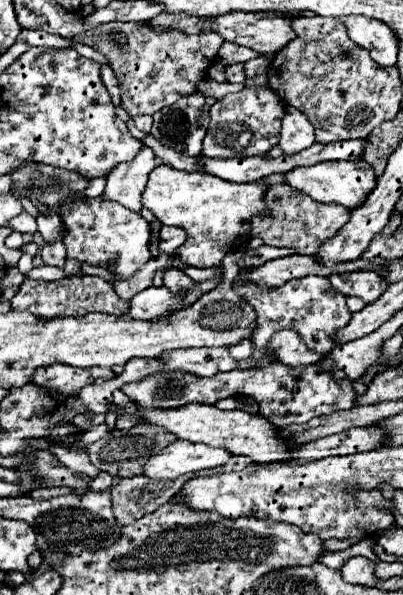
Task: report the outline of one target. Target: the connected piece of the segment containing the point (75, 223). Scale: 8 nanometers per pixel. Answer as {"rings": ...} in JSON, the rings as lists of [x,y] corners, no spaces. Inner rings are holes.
{"rings":[[[78,196],[70,202],[60,204],[58,214],[66,230],[62,242],[68,250],[68,258],[102,266],[110,270],[114,276],[124,276],[124,278],[132,276],[152,258],[148,250],[150,224],[138,212],[130,212],[118,202]],[[106,264],[114,264],[114,266],[106,266]]]}

